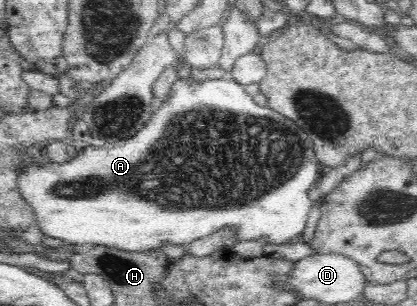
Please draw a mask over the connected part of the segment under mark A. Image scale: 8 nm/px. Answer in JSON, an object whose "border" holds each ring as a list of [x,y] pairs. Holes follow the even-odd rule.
{"border":[[[183,56],[179,57],[175,64],[177,64],[179,79],[169,89],[164,102],[158,103],[154,112],[151,113],[151,119],[149,119],[149,123],[146,123],[147,127],[141,129],[137,135],[129,139],[123,139],[123,141],[117,141],[113,145],[103,145],[103,147],[95,147],[95,149],[88,147],[87,144],[85,151],[79,148],[75,159],[73,158],[68,162],[47,163],[47,167],[31,165],[31,167],[27,167],[23,171],[23,175],[19,177],[19,193],[35,210],[36,226],[39,227],[45,236],[57,238],[66,244],[77,245],[81,248],[88,245],[109,245],[123,251],[157,251],[157,248],[161,248],[161,245],[166,243],[173,245],[191,244],[193,241],[217,233],[219,230],[232,227],[238,230],[236,242],[265,239],[267,244],[285,245],[291,239],[295,239],[295,237],[303,234],[309,212],[313,209],[313,205],[315,205],[307,192],[321,179],[319,160],[317,155],[315,155],[315,149],[313,149],[313,143],[310,142],[310,137],[303,133],[301,129],[297,129],[297,125],[293,121],[289,121],[287,117],[283,117],[281,113],[277,113],[277,111],[269,109],[269,107],[259,107],[253,100],[253,96],[247,93],[237,81],[223,77],[215,80],[206,79],[204,82],[192,82],[190,71],[193,67]],[[273,131],[275,131],[275,135],[279,135],[279,145],[273,143]]]}

